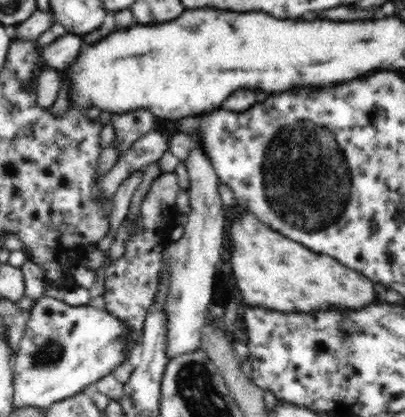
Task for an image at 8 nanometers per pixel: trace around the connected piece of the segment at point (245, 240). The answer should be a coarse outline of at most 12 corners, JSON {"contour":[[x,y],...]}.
{"contour":[[253,213],[230,223],[244,303],[359,310],[374,282]]}

